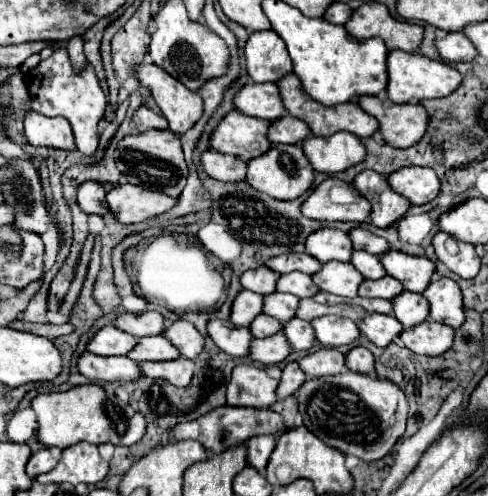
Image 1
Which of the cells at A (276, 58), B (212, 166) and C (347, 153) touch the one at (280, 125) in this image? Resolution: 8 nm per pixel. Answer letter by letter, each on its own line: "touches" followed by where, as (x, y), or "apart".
A: apart
B: apart
C: touches (303, 139)

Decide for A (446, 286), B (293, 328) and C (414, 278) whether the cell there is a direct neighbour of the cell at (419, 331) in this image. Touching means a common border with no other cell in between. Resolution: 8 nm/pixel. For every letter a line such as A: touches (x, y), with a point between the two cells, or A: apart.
A: touches (441, 324)
B: apart
C: apart

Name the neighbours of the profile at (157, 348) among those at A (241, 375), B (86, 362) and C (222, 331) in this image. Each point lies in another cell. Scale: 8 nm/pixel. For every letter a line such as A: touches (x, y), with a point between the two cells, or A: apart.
A: apart
B: touches (131, 359)
C: apart

